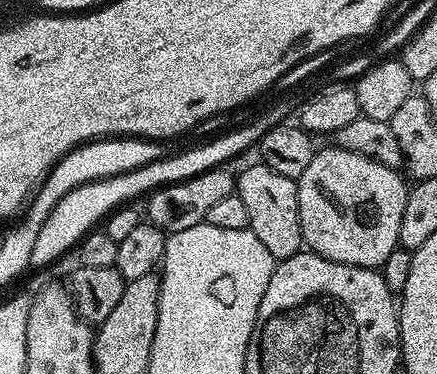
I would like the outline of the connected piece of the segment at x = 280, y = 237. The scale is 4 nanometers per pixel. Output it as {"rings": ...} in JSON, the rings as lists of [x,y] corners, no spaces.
{"rings":[[[258,160],[255,161],[255,166],[246,166],[242,171],[237,171],[236,193],[240,196],[240,200],[244,200],[244,208],[248,212],[248,228],[256,236],[256,240],[260,240],[260,244],[264,244],[268,252],[272,252],[274,259],[287,258],[303,249],[304,243],[300,228],[300,196],[295,179],[280,176],[280,172],[272,172],[272,168],[268,168]]]}

